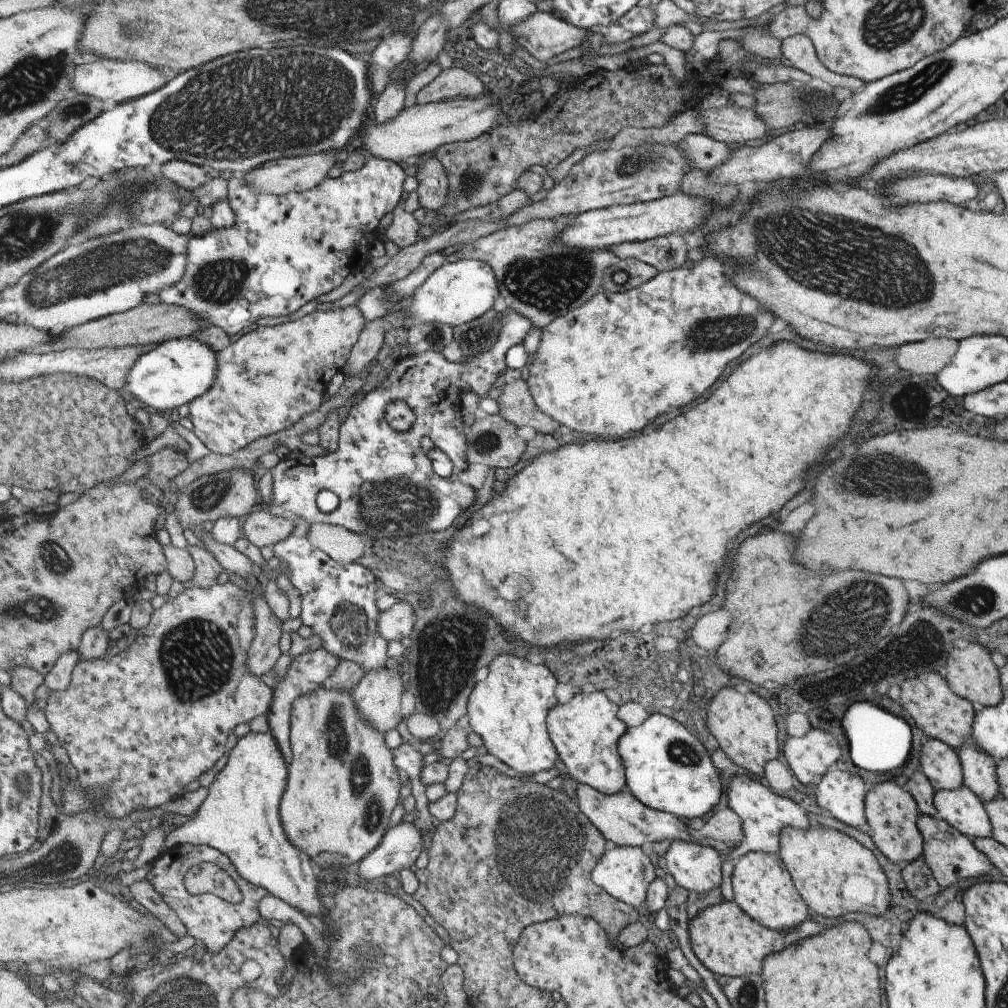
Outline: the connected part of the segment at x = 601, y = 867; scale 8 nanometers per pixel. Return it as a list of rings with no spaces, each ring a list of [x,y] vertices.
[[[608,844],[606,852],[601,856],[599,864],[592,870],[592,881],[601,887],[614,899],[623,901],[626,905],[636,907],[645,901],[649,884],[655,878],[653,862],[647,851],[637,846]]]

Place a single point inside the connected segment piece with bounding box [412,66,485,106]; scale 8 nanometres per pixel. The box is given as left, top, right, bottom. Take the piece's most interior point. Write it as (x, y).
(454, 82)

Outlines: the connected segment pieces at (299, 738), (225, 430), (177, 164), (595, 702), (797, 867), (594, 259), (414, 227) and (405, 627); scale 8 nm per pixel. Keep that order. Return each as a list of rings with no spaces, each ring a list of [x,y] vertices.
[[[323,685],[294,702],[290,730],[294,757],[288,765],[288,787],[280,804],[290,841],[323,868],[327,868],[327,864],[336,864],[341,866],[339,872],[349,874],[384,840],[390,829],[391,812],[401,798],[402,786],[400,768],[395,766],[395,756],[387,746],[385,733],[364,721],[352,692]]]
[[[354,305],[326,311],[313,311],[300,319],[272,327],[257,327],[245,333],[226,349],[217,352],[220,369],[215,386],[189,404],[189,416],[199,440],[215,454],[233,454],[247,444],[291,428],[313,410],[321,408],[321,400],[333,376],[343,372],[352,348],[360,339],[367,320],[363,311]]]
[[[183,159],[165,163],[161,171],[161,175],[169,181],[191,192],[209,181],[205,168],[202,168],[201,165],[184,161]]]
[[[581,690],[571,701],[558,704],[548,716],[548,731],[559,751],[568,775],[579,784],[586,784],[601,794],[612,795],[626,784],[624,766],[617,752],[617,744],[627,726],[616,715],[617,706],[605,698],[603,692],[585,693]]]
[[[823,825],[804,829],[787,826],[778,834],[778,839],[777,854],[781,859],[782,866],[789,873],[802,901],[805,902],[808,910],[813,911],[813,914],[825,919],[841,918],[844,914],[852,912],[877,916],[882,915],[891,904],[887,879],[875,855],[849,835]]]
[[[563,215],[558,219],[530,220],[522,225],[511,225],[481,237],[475,243],[469,243],[462,249],[462,257],[488,262],[496,270],[500,282],[501,296],[507,308],[529,317],[537,327],[544,329],[554,320],[565,316],[579,305],[586,303],[603,289],[605,273],[615,264],[617,256],[609,249],[578,250],[571,245],[562,245],[555,239],[574,220],[575,215]]]
[[[401,203],[393,212],[393,224],[387,226],[384,235],[387,240],[394,242],[399,249],[413,246],[421,239],[420,225],[412,213],[407,212]]]
[[[399,601],[381,613],[379,630],[388,642],[398,640],[405,644],[407,636],[413,634],[413,628],[415,628],[415,610],[409,602]]]

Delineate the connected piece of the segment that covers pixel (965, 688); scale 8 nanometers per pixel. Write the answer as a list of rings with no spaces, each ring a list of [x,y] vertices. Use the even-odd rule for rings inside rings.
[[[968,643],[965,648],[953,647],[945,656],[945,675],[948,687],[953,694],[965,700],[981,704],[981,706],[993,706],[1000,703],[1002,692],[998,677],[998,668],[993,664],[990,651],[981,643]]]

